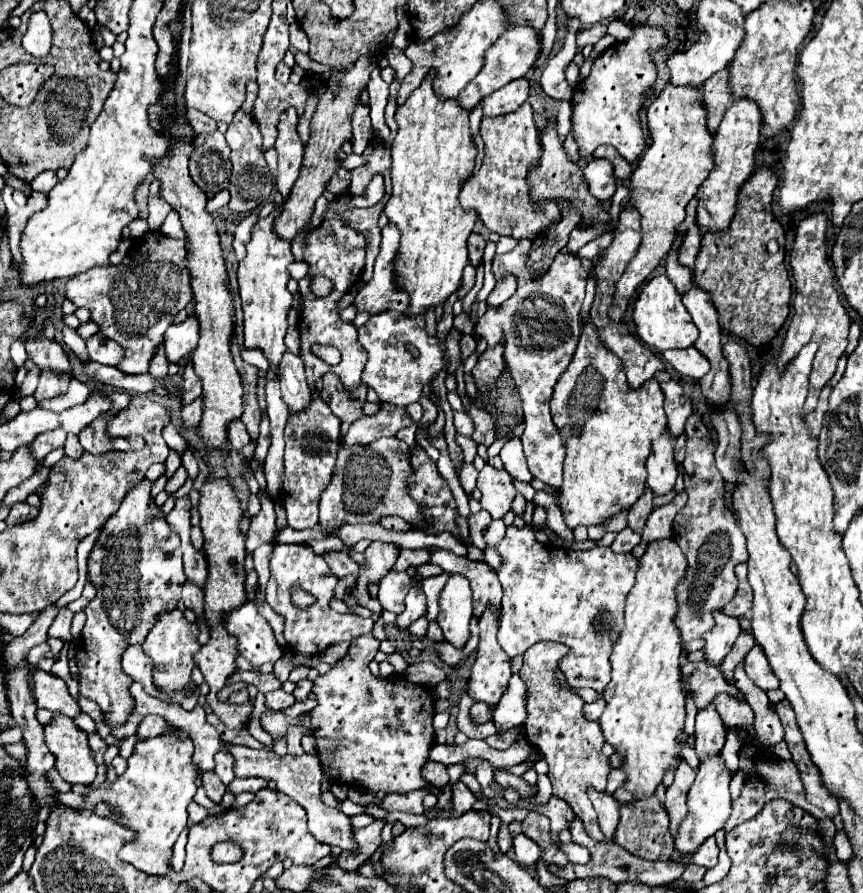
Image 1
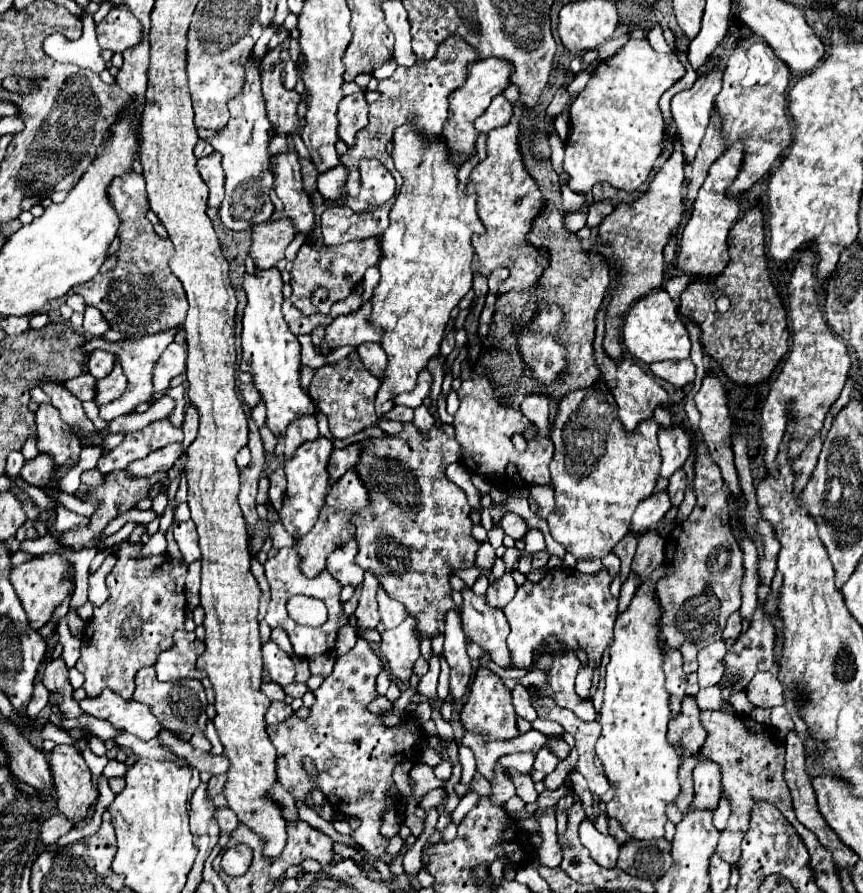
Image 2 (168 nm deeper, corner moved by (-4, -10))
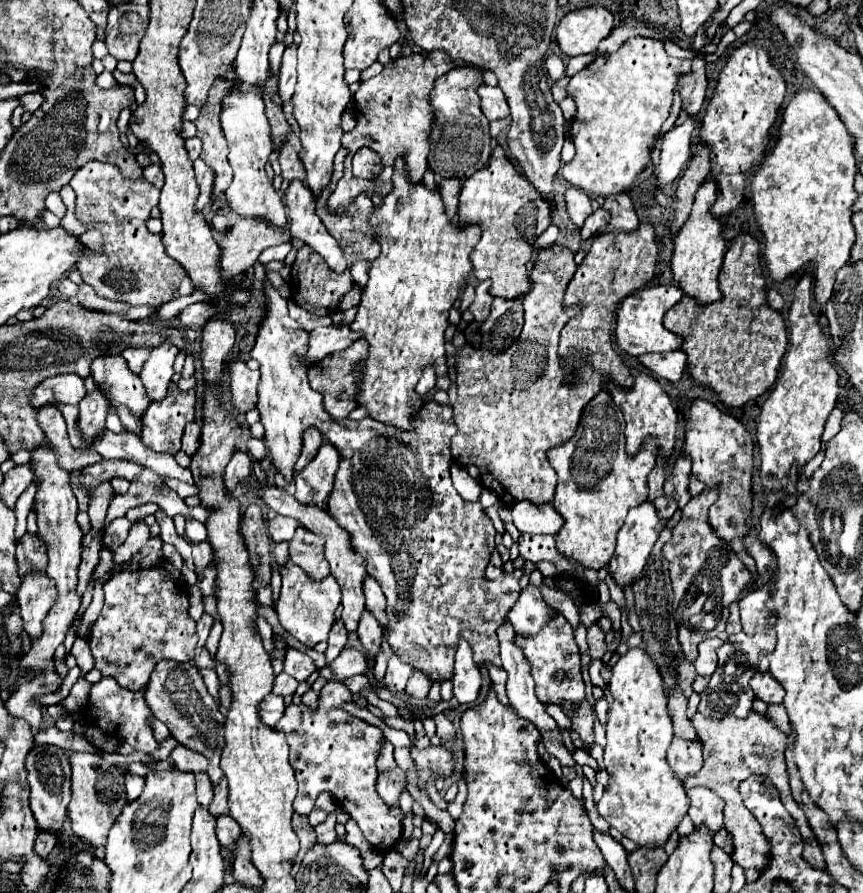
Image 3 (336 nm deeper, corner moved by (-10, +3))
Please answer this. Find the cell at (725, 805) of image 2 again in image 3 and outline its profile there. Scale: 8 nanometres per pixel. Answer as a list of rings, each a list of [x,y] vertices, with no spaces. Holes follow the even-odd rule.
[[[723,827],[713,836],[714,844],[722,848],[728,854],[731,854],[733,851],[733,843],[730,835]]]

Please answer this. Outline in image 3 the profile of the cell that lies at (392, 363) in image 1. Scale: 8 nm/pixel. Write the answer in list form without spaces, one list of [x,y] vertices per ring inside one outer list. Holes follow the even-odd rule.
[[[428,366],[428,368],[424,370],[418,386],[416,386],[416,392],[418,392],[420,396],[422,396],[422,394],[428,394],[428,392],[434,388],[434,384],[436,384],[436,374],[434,374],[434,368]]]

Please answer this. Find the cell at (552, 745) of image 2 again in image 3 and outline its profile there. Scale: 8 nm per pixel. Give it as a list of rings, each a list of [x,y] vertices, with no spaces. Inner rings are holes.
[[[506,620],[500,628],[498,628],[498,640],[500,640],[500,656],[502,656],[502,666],[504,670],[508,672],[508,682],[506,682],[506,694],[510,698],[510,706],[516,710],[516,714],[528,722],[532,722],[540,734],[542,734],[542,742],[544,742],[544,748],[562,762],[562,766],[574,766],[574,758],[572,754],[566,750],[564,742],[562,742],[562,734],[554,722],[554,718],[546,712],[544,704],[538,700],[536,696],[536,690],[534,690],[534,680],[530,678],[530,664],[526,664],[526,658],[522,654],[522,650],[514,644],[514,628],[510,626],[510,622]]]

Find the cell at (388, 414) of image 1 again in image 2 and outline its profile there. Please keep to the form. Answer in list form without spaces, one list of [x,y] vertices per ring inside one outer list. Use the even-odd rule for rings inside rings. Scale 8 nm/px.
[[[358,441],[354,445],[348,445],[344,449],[334,449],[332,455],[330,455],[330,463],[328,463],[328,471],[332,475],[332,483],[336,479],[340,479],[348,469],[352,469],[358,461],[360,461],[360,455],[362,455],[362,449],[364,449],[364,443]]]

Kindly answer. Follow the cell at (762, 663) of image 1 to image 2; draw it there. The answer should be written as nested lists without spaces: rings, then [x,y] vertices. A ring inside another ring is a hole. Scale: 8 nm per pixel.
[[[758,671],[746,687],[746,695],[756,707],[778,707],[784,703],[784,687],[770,671]]]

